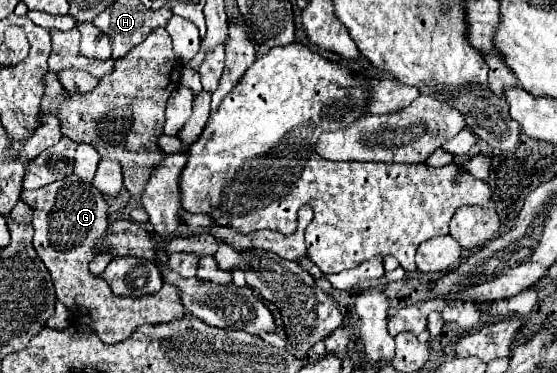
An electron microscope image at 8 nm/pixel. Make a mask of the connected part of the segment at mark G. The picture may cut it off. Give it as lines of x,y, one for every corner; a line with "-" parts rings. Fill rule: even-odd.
71,174
49,186
25,190
21,200
33,208
33,248
53,278
57,300
67,306
75,322
95,330
103,342
121,342
141,324
171,322
173,318
181,318
185,314
179,302
179,292
169,284
163,284
161,292
153,296
137,300
115,298
107,282
91,276
87,266
95,258
95,238
103,238
107,234
107,202
91,182
87,184

